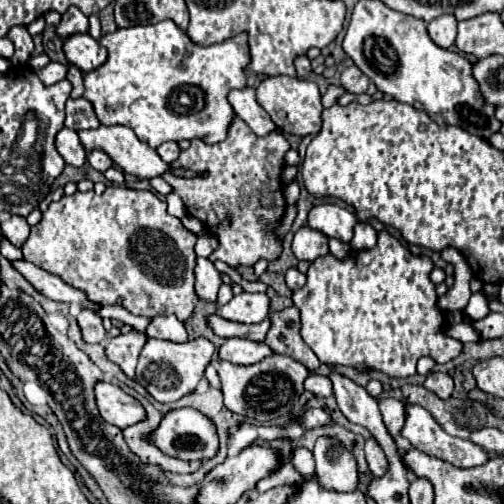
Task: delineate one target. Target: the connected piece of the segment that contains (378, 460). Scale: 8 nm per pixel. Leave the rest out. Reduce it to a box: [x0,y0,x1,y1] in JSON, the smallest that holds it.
[365,438,387,476]

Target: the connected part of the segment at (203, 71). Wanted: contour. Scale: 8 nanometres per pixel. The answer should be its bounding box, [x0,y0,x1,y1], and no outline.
[83,20,249,148]

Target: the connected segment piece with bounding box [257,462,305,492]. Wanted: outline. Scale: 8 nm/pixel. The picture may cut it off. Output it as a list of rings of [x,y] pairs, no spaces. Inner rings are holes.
[[[285,462],[275,472],[271,472],[271,476],[259,480],[257,482],[257,490],[259,492],[267,492],[267,490],[271,490],[275,486],[301,486],[303,478],[305,476],[291,462]]]

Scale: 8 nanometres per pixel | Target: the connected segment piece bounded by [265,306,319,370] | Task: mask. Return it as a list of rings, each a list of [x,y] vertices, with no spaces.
[[[295,306],[271,310],[269,320],[271,328],[267,332],[265,344],[269,344],[273,352],[291,356],[297,362],[305,364],[309,370],[319,368],[319,358],[315,356],[315,352],[311,352],[311,348],[307,348],[307,344],[299,336],[299,310]]]

